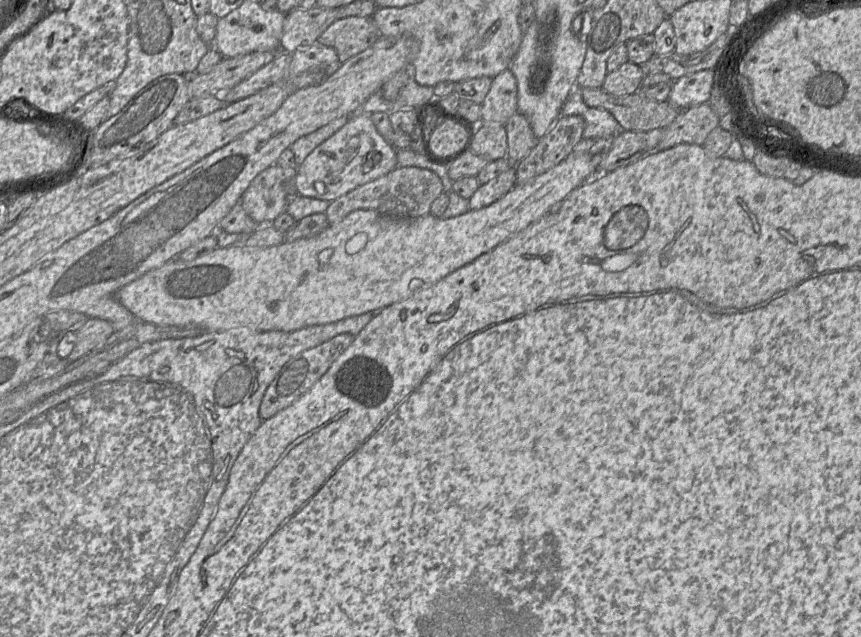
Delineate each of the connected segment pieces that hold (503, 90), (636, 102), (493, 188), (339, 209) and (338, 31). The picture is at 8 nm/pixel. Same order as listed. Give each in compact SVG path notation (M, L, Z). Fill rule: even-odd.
M510 69L492 79L492 84L481 104L481 122L505 125L518 111L517 80Z
M581 88L586 105L609 111L623 131L650 131L671 124L681 109L669 101L649 100L641 92L614 96L601 88Z
M513 165L496 178L479 186L469 200L469 210L478 210L494 203L513 189L516 183L516 167Z
M396 167L386 175L330 202L325 214L329 224L338 223L349 213L359 209L371 209L394 217L419 217L430 213L431 204L442 193L443 184L433 171L419 167Z
M349 16L335 20L318 38L320 45L332 47L338 55L338 63L363 52L380 38L379 31L371 17Z

